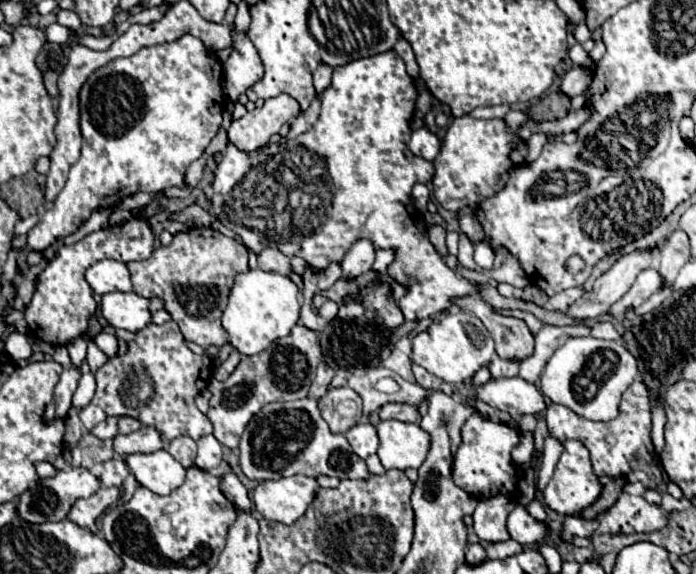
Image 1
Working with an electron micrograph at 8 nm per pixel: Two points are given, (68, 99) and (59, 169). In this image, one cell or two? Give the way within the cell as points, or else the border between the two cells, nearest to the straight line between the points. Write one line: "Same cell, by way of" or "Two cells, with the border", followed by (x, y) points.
Same cell, by way of (57, 152)

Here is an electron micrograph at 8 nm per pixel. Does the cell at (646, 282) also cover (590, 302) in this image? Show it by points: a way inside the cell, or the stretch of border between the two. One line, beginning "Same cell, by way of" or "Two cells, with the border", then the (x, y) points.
Two cells, with the border (609, 312), (609, 309), (631, 289), (641, 271), (657, 267)

